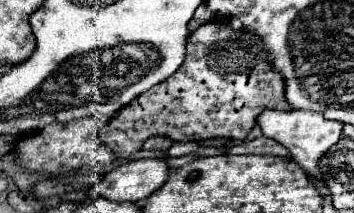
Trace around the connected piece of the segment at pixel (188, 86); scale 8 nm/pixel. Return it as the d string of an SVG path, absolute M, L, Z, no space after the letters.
M205 23L195 33L191 33L187 43L187 55L183 65L163 83L151 87L147 93L139 95L131 105L123 107L113 121L109 121L101 131L99 139L117 153L119 159L127 159L137 153L149 137L165 135L173 141L205 141L215 137L225 137L231 141L243 141L257 123L259 113L265 109L291 111L291 105L285 99L285 81L271 65L269 51L263 41L245 29L235 31L231 25Z

